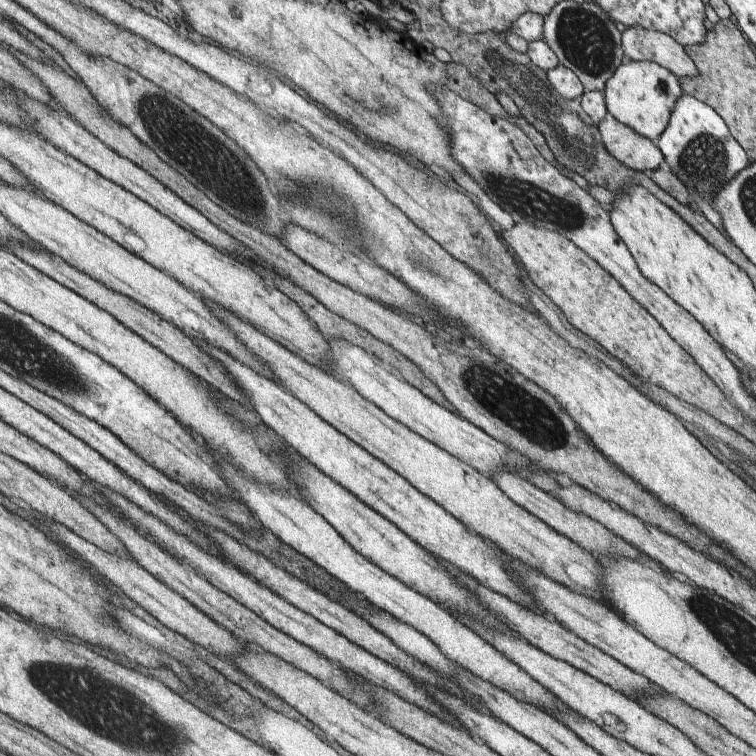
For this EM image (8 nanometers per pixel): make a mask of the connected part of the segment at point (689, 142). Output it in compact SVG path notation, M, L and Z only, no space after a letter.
M682 93L678 98L668 126L658 140L658 148L674 174L684 183L690 197L696 192L711 202L714 193L751 162L746 151L735 141L722 117L695 96Z

